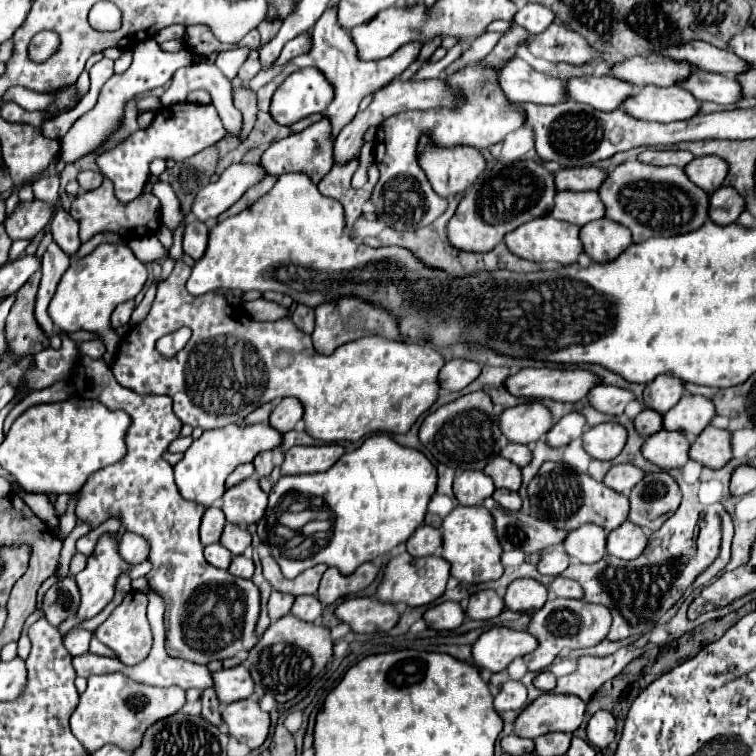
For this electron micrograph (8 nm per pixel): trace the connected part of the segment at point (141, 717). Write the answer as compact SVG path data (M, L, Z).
M121 672L89 676L87 690L81 694L81 702L71 716L71 730L85 746L87 752L95 752L105 744L115 744L125 752L133 752L141 744L141 736L153 722L175 714L185 704L185 692L179 686L155 688L137 684Z

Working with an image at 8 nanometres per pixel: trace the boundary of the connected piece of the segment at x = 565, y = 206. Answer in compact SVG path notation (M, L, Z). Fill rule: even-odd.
M557 192L555 206L549 212L555 220L583 226L605 216L597 192Z

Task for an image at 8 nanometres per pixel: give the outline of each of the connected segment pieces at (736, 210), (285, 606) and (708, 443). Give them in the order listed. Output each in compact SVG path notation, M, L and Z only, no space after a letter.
M731 186L719 188L711 194L709 220L713 220L715 224L721 224L721 226L733 224L741 212L743 212L743 198Z
M277 590L271 592L271 598L269 598L269 604L267 604L267 612L269 612L269 618L275 622L279 620L281 616L289 614L291 606L293 606L293 596L291 594L281 594Z
M707 426L691 444L689 458L707 468L721 468L725 462L731 460L729 430Z

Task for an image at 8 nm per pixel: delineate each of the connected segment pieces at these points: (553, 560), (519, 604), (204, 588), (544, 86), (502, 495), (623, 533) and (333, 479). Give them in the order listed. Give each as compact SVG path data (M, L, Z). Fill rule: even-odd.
M555 550L555 552L549 552L549 554L541 556L541 560L537 564L537 570L539 570L539 574L559 576L567 566L569 566L567 554L563 550Z
M521 578L509 584L505 592L505 608L513 612L535 612L549 598L549 592L543 584L533 578Z
M81 356L75 372L75 392L81 398L99 400L109 408L125 410L133 422L127 434L127 454L121 462L93 474L77 492L75 514L97 528L109 518L119 518L123 530L143 536L149 542L151 572L145 576L149 590L165 602L167 652L197 664L231 658L239 650L251 650L257 642L253 630L259 618L259 590L251 580L231 576L229 570L213 568L203 558L199 524L205 506L185 502L173 480L173 466L161 458L169 444L179 438L181 422L173 414L169 396L137 394L115 382L105 360Z
M527 44L517 48L516 57L507 60L501 68L497 68L497 84L501 92L507 96L511 102L533 102L533 104L553 104L553 102L565 102L565 82L569 79L565 77L564 82L560 78L556 64L547 58L531 54Z
M497 488L497 490L493 492L493 498L495 498L505 510L515 512L515 510L521 508L521 498L519 498L517 492L511 492L511 490L499 490L499 488Z
M623 522L619 528L609 532L607 536L607 554L617 556L621 560L633 560L641 556L647 546L647 536L633 522Z
M387 434L369 436L357 450L345 452L339 458L339 462L335 466L331 466L329 470L319 472L319 474L305 474L305 476L281 476L273 484L273 490L269 494L269 504L279 504L287 494L297 492L297 494L305 494L305 496L323 498L323 502L331 508L331 512L335 516L333 536L323 550L319 550L317 554L305 554L303 550L307 550L307 548L303 548L303 544L297 548L277 546L277 548L273 548L273 558L281 566L281 572L285 578L297 578L301 572L305 572L307 568L317 566L317 564L335 566L341 570L341 574L351 574L359 564L391 552L397 544L405 542L419 524L423 524L425 510L427 510L429 498L433 496L435 488L437 488L437 470L423 452L399 446Z

